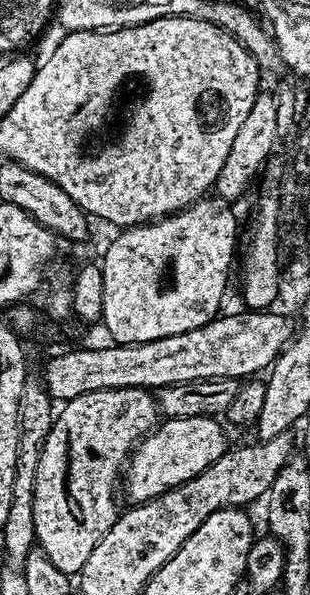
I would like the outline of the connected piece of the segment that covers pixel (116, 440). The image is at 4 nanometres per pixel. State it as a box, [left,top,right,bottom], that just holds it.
[35,387,159,577]

